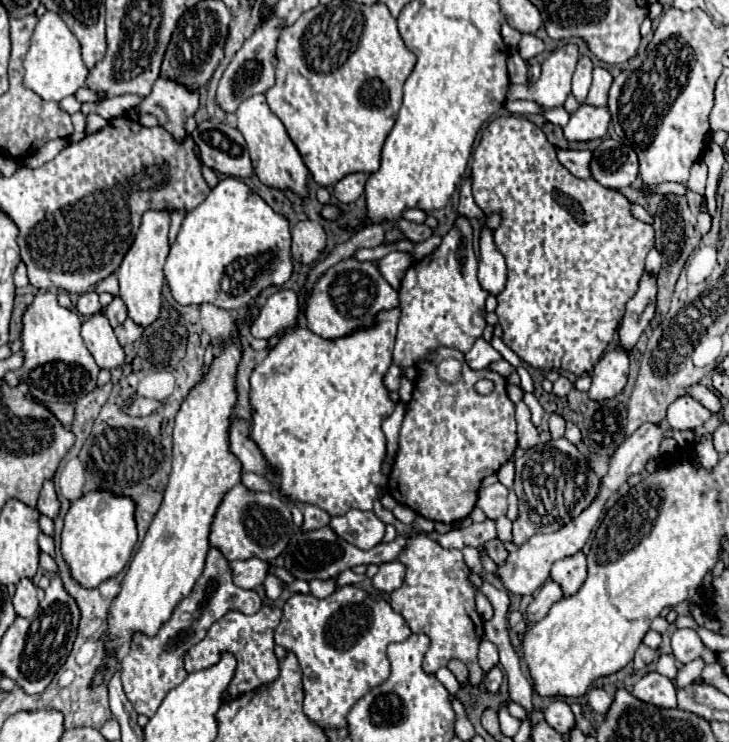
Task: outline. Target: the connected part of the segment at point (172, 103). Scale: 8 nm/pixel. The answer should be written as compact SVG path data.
M159 77L151 89L151 93L139 103L139 115L151 113L159 119L175 139L183 139L185 129L183 123L191 117L199 107L199 95L195 89L171 81L167 77Z

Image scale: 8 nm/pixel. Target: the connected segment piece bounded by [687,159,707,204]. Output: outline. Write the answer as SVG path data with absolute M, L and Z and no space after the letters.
M699 159L693 167L691 167L691 177L689 177L689 181L687 181L687 187L691 189L691 191L695 191L695 193L699 193L702 195L703 200L702 204L706 203L705 199L705 186L707 183L707 165Z

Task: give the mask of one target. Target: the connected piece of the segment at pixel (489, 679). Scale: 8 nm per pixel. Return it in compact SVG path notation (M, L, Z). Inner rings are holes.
M493 667L487 677L485 677L485 687L489 693L499 693L499 687L501 687L501 681L503 681L503 673L499 667Z

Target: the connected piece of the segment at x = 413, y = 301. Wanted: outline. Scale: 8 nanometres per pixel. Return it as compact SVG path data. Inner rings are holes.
M459 217L441 245L427 257L415 261L401 283L401 319L393 349L393 363L407 369L439 347L453 347L467 353L483 335L485 299L489 293L477 279L477 257L473 253L473 229L467 217Z

